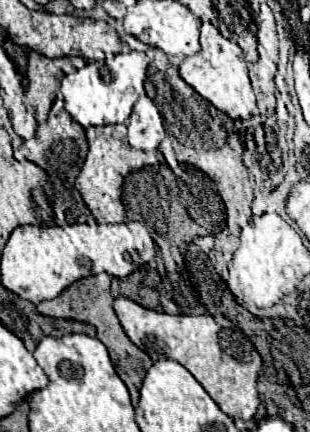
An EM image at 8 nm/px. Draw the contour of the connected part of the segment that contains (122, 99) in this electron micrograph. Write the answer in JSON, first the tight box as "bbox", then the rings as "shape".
{"bbox":[61,52,149,128],"shape":[[[121,52],[115,56],[111,70],[103,62],[89,62],[85,68],[67,74],[61,80],[61,92],[65,96],[65,110],[83,128],[103,126],[103,124],[123,124],[131,114],[135,100],[145,94],[143,82],[149,66],[145,52]]]}

